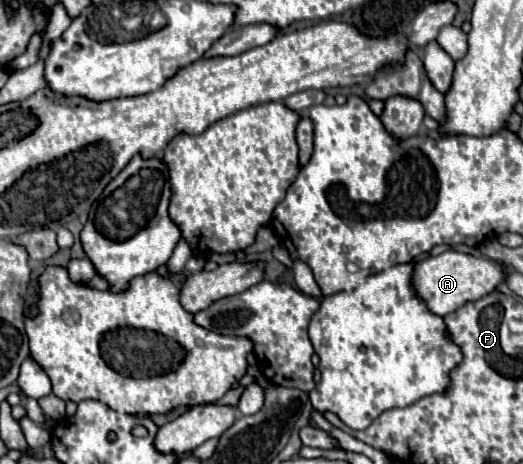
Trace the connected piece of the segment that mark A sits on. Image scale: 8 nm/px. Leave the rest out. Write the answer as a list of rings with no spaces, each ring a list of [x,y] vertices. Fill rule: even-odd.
[[[446,251],[436,257],[426,257],[414,263],[412,287],[418,299],[424,299],[428,311],[434,315],[448,315],[468,301],[476,301],[496,289],[504,281],[504,265],[490,261],[486,257],[472,257],[458,251]]]

